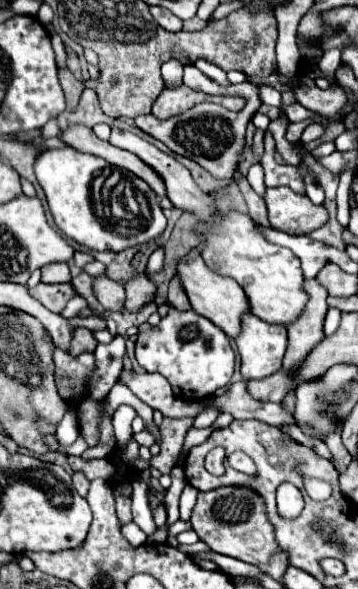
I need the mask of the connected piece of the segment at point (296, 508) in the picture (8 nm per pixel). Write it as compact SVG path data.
M282 483L276 493L276 507L282 519L296 519L304 507L300 491L294 489L292 483Z

